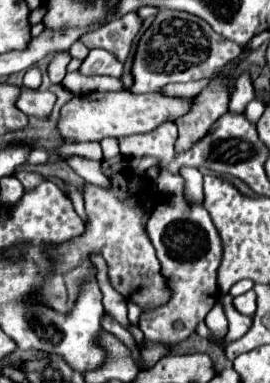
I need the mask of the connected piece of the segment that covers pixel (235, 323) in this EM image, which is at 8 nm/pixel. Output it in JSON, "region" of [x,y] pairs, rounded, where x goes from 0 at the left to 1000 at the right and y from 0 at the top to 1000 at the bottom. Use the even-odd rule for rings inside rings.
{"region":[[[833,770],[833,775],[826,775],[833,822],[841,822],[841,833],[848,833],[848,869],[833,875],[841,890],[863,890],[863,885],[900,880],[900,875],[930,859],[930,849],[937,849],[937,833],[930,833],[930,828],[907,828],[907,822],[893,822],[893,817],[878,817],[856,786],[863,786],[856,770]]]}

